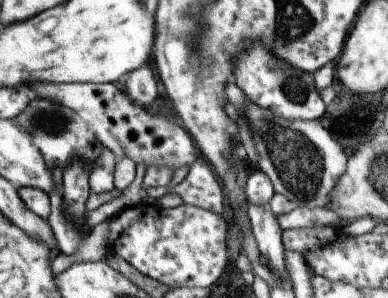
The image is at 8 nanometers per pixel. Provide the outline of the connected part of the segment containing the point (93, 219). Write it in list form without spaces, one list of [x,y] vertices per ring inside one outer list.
[[[142,163],[135,164],[135,177],[133,181],[122,191],[126,191],[126,195],[122,197],[122,199],[116,199],[116,201],[112,201],[112,203],[106,203],[106,205],[102,205],[102,207],[98,207],[98,209],[94,209],[85,217],[86,224],[93,228],[98,225],[100,222],[103,222],[106,218],[111,218],[115,214],[117,214],[122,208],[129,207],[130,203],[134,203],[134,193],[136,193],[136,187],[140,185],[140,188],[143,184],[143,177],[146,173],[146,169]]]

